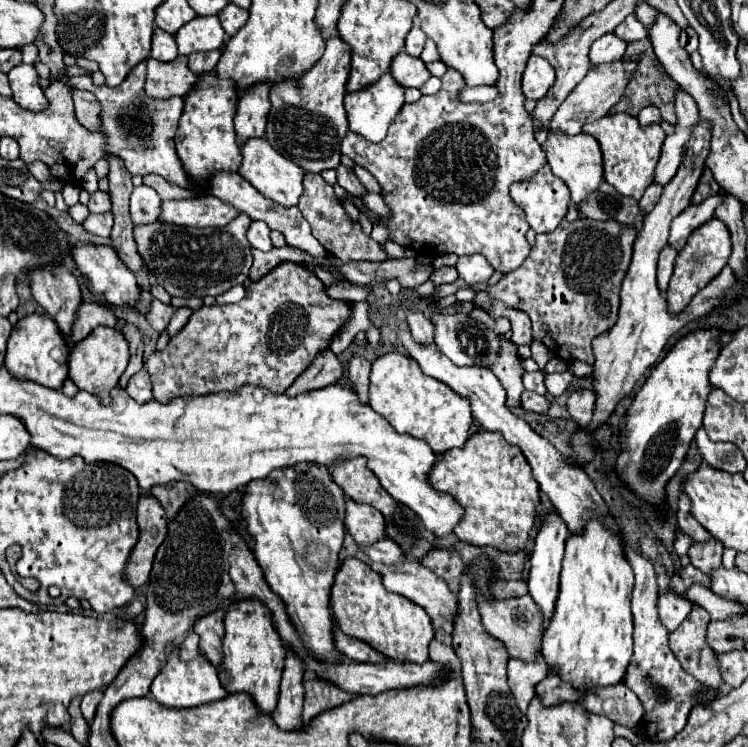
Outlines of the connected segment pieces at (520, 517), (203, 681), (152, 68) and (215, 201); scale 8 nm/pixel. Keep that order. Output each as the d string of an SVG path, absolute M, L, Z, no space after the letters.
M490 431L474 433L472 437L468 437L462 449L446 451L444 457L436 461L430 475L430 483L436 491L450 493L466 509L466 515L454 529L454 535L460 541L466 541L476 547L494 547L504 553L516 553L528 547L534 533L532 527L536 525L536 507L540 505L540 489L532 477L532 469L522 451L516 445L510 445L500 433Z
M172 653L168 657L166 667L152 681L150 693L158 703L162 703L170 709L192 709L192 707L198 707L204 703L224 699L228 695L228 691L222 687L220 679L218 679L218 671L206 659L196 657L190 663L186 663L186 661L178 661L178 653Z
M176 57L172 63L160 63L158 59L146 59L146 85L144 91L152 99L168 99L172 95L184 97L196 83L196 75L188 69L186 57Z
M206 195L188 201L162 201L160 221L180 227L224 227L238 211L218 197Z

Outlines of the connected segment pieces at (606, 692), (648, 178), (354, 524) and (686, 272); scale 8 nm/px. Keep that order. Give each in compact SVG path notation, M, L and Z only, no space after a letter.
M624 685L618 687L594 687L584 695L584 707L590 713L606 715L610 721L624 727L638 727L640 717L644 715L640 699Z
M614 113L606 115L600 121L586 123L582 127L584 133L594 135L600 143L602 155L604 155L604 179L610 183L618 193L640 199L646 191L646 187L654 181L654 169L660 157L660 147L664 143L666 133L658 123L652 123L648 127L642 127L636 117L628 113Z
M346 499L344 523L358 545L372 547L374 543L388 539L384 531L384 517L372 505L360 505L352 499Z
M712 219L710 223L704 223L696 231L692 231L692 235L688 237L688 243L678 253L678 259L676 259L676 265L674 265L674 273L672 273L670 285L666 289L668 313L676 315L676 313L684 311L684 307L692 301L692 297L702 287L706 287L722 271L722 267L728 263L730 249L732 249L732 245L730 245L730 233L724 227L724 223L718 221L718 219Z

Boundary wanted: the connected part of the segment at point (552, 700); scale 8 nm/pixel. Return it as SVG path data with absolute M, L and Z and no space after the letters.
M550 675L536 685L536 695L540 695L544 705L556 705L558 701L576 701L580 693L570 683L564 683L558 675Z

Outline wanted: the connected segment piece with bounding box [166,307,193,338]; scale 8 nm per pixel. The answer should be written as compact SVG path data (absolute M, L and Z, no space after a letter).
M182 307L176 309L166 328L166 332L168 333L170 338L175 336L178 332L180 332L183 329L192 313L193 310L189 307Z

